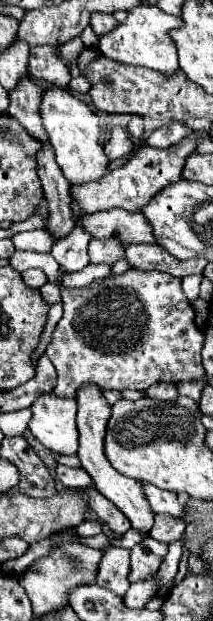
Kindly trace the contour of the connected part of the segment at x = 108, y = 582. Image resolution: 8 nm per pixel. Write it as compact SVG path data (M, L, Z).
M108 546L98 570L98 586L114 590L118 596L124 596L128 590L128 572L130 572L130 550L120 546Z

